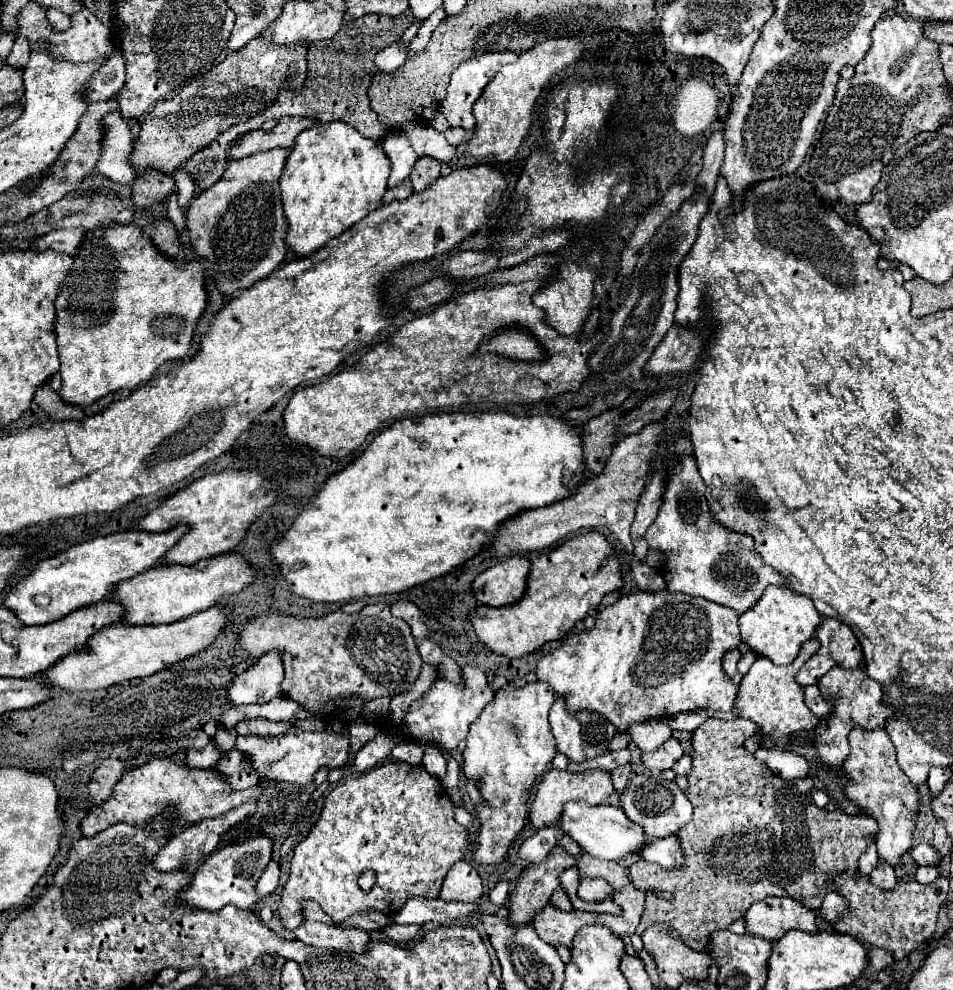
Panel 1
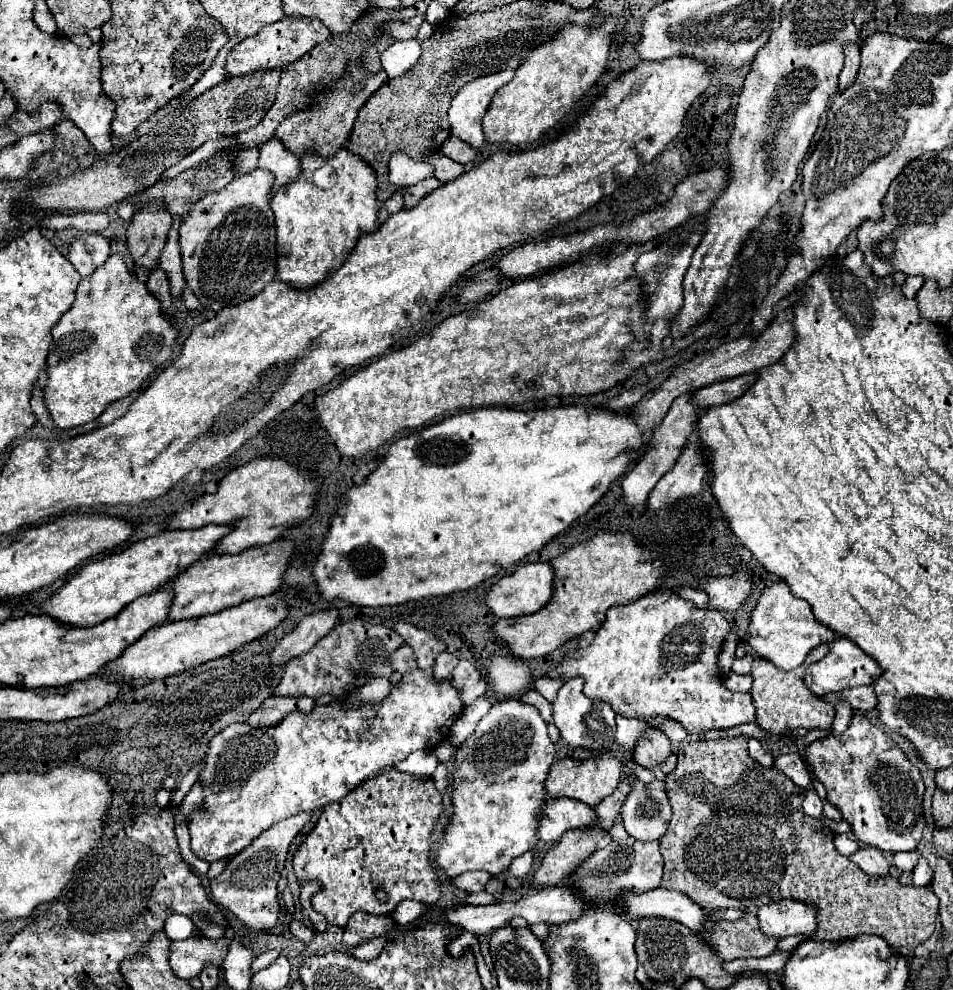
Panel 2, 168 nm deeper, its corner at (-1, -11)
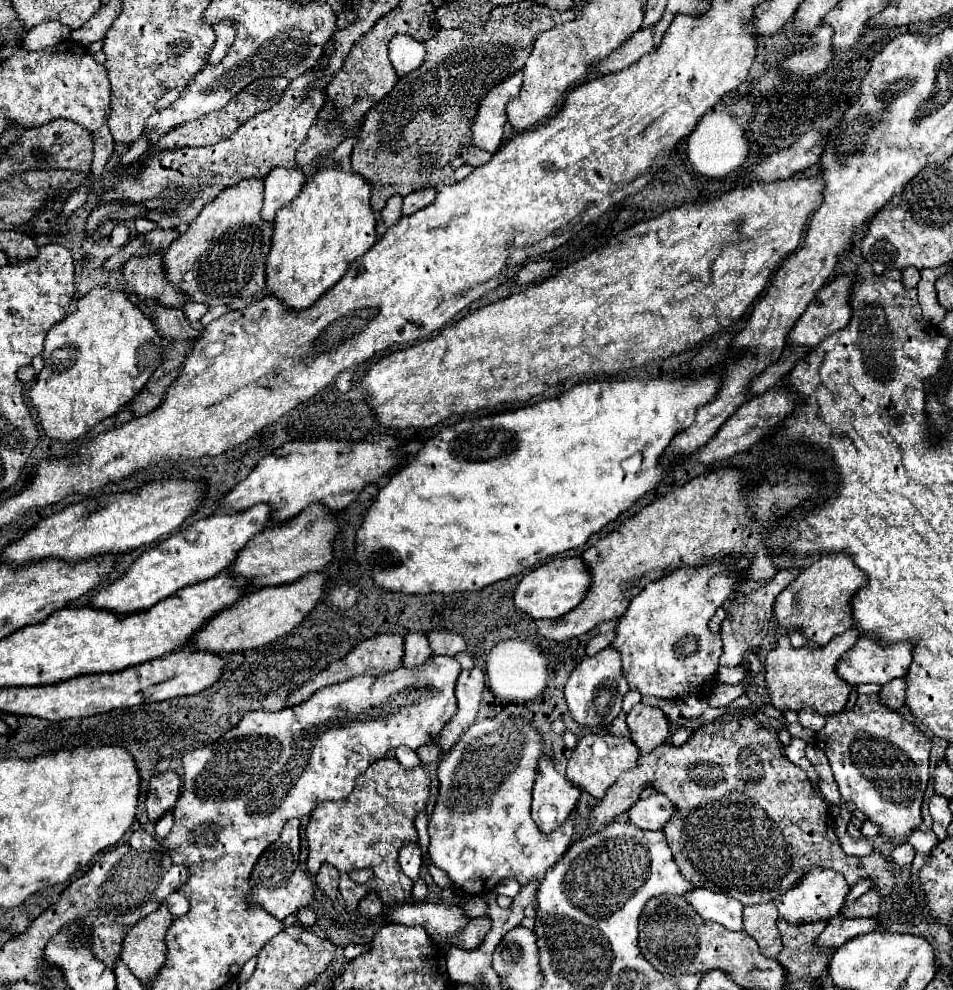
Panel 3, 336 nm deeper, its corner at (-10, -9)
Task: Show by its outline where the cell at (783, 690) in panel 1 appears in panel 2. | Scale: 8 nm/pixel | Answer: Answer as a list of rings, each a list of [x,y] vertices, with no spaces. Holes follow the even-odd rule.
[[[821,644],[819,648],[813,648],[809,652],[809,656],[805,658],[805,662],[801,664],[801,668],[795,668],[795,670],[779,670],[775,668],[769,660],[765,658],[755,658],[753,662],[753,670],[751,670],[751,676],[753,676],[753,686],[751,686],[751,696],[753,696],[753,704],[755,704],[755,722],[769,734],[773,736],[779,736],[783,732],[787,734],[795,734],[799,728],[805,728],[805,730],[813,730],[813,728],[819,728],[819,730],[827,730],[831,728],[831,722],[833,722],[833,716],[835,716],[835,710],[831,708],[831,704],[827,704],[825,700],[821,700],[819,696],[811,694],[805,684],[803,684],[803,674],[805,674],[805,668],[817,660],[821,660],[823,656],[827,656],[829,652],[829,646],[827,644]]]

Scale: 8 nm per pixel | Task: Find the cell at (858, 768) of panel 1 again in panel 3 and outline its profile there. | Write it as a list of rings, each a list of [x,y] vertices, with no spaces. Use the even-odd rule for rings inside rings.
[[[858,694],[858,700],[850,710],[828,716],[826,726],[814,734],[812,744],[826,754],[840,794],[854,802],[870,822],[880,824],[880,834],[892,840],[906,840],[908,834],[920,826],[920,806],[928,784],[928,756],[932,740],[914,722],[904,720],[898,710],[884,706],[880,702],[880,694]]]

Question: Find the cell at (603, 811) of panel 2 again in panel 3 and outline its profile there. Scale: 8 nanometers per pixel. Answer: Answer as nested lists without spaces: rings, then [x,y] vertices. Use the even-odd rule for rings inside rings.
[[[750,716],[732,718],[728,722],[716,720],[700,724],[686,744],[672,746],[670,742],[664,742],[664,746],[658,746],[652,750],[652,754],[640,754],[636,768],[624,772],[606,792],[604,800],[600,800],[600,804],[590,812],[590,832],[602,830],[616,816],[626,813],[648,786],[654,786],[654,790],[666,794],[676,808],[676,814],[664,826],[664,836],[682,876],[694,886],[724,892],[740,900],[744,906],[764,904],[790,890],[810,866],[822,866],[844,874],[850,886],[854,886],[860,878],[870,876],[874,878],[876,888],[880,888],[880,894],[888,894],[888,900],[892,900],[893,863],[884,860],[878,852],[864,857],[844,854],[836,834],[832,834],[832,812],[828,810],[826,802],[814,794],[808,774],[794,766],[780,752],[780,742],[770,734],[770,730]]]

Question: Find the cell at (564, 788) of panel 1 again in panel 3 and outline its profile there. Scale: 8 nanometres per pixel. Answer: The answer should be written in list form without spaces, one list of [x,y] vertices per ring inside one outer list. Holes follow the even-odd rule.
[[[586,734],[574,748],[568,764],[566,764],[566,778],[580,786],[582,790],[586,790],[588,794],[592,794],[594,798],[602,800],[606,790],[618,780],[618,776],[630,768],[636,766],[636,760],[638,760],[638,746],[628,740],[628,738],[618,738],[618,736],[612,736],[612,734],[604,734],[604,736],[594,736],[594,734]],[[578,754],[586,754],[580,764],[578,764]]]

